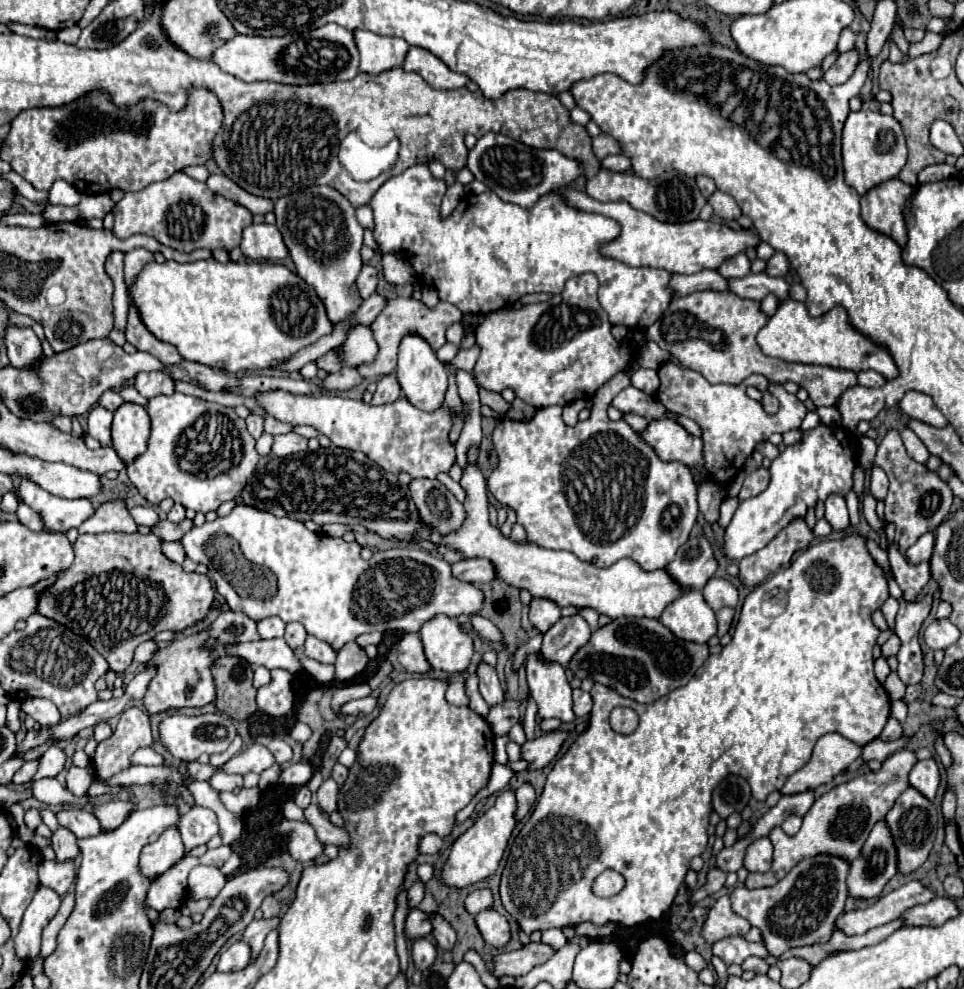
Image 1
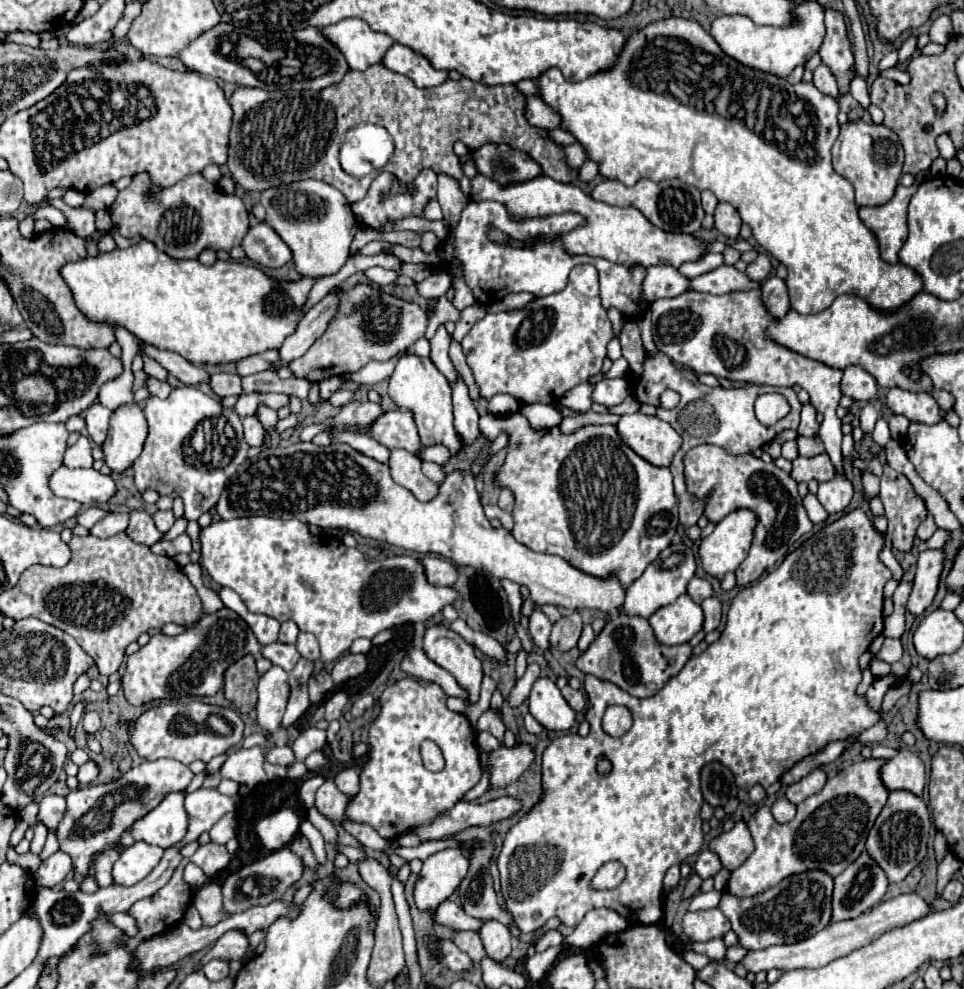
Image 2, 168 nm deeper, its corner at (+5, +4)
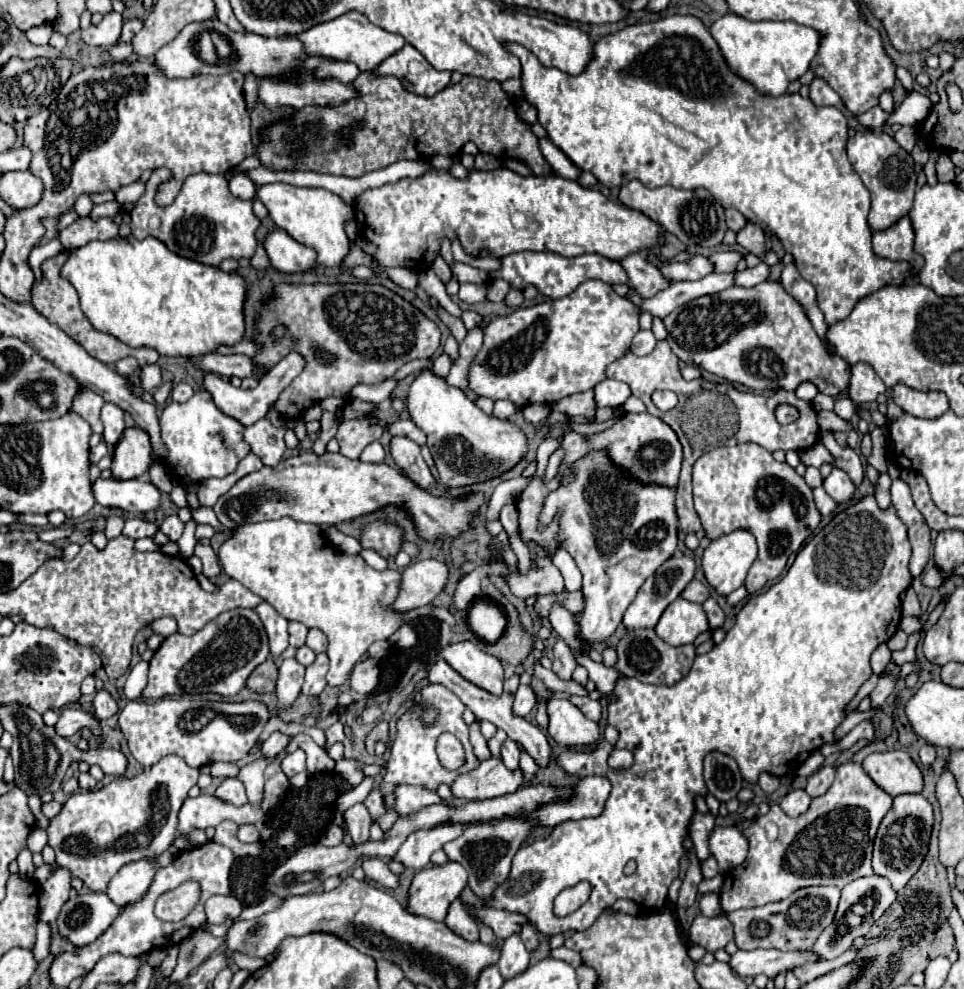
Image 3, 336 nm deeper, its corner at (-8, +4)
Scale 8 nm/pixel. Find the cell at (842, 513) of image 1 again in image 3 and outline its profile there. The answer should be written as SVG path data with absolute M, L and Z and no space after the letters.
M834 467L832 473L824 479L824 489L826 493L836 501L836 503L846 503L854 497L856 493L856 485L854 481L848 477L846 471Z

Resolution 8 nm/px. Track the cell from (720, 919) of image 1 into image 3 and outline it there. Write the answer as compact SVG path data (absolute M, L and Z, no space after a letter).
M698 915L690 927L690 941L702 945L710 953L724 949L732 939L734 939L734 927L726 915L712 919Z

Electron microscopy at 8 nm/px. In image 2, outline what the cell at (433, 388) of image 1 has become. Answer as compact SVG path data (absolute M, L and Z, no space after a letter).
M403 355L389 377L389 397L399 409L407 409L415 415L415 425L423 445L445 445L451 455L457 455L465 449L463 439L453 425L453 407L451 407L451 387L449 381L437 371L431 359L417 355Z

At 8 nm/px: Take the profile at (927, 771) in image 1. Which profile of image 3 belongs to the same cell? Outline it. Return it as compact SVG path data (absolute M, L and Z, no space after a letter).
M904 749L872 753L864 759L862 767L892 797L902 793L920 793L924 789L922 771Z

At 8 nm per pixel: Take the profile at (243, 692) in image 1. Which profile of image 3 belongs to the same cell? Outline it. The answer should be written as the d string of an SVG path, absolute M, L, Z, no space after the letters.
M268 657L252 671L252 675L246 681L246 687L254 693L272 693L276 685L276 677L278 677L278 667L272 661L272 657Z

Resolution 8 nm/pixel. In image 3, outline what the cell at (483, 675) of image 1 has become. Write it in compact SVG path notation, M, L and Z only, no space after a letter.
M506 739L502 743L502 759L504 759L504 765L506 767L518 767L518 755L520 755L520 749L518 749L518 743L512 741L512 739Z

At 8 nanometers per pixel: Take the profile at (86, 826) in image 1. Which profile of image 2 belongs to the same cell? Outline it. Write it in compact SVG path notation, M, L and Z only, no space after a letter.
M45 795L39 803L39 821L49 829L55 829L65 813L65 797Z

